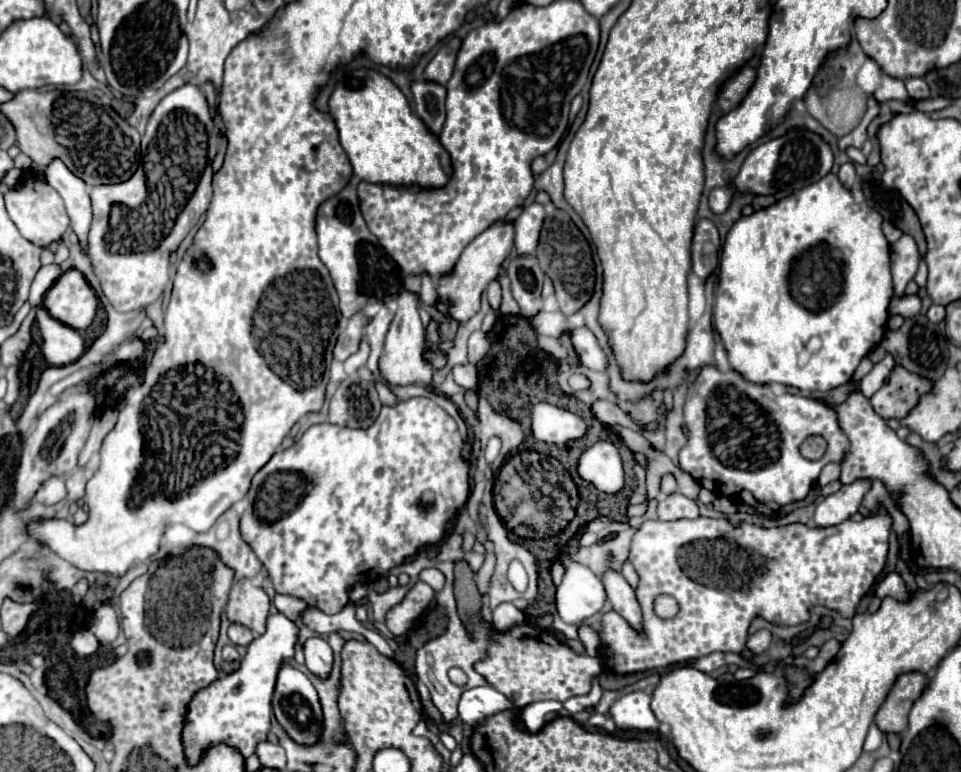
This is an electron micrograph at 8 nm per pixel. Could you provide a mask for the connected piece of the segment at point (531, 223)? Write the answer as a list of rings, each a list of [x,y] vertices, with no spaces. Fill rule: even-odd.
[[[532,202],[522,208],[522,214],[514,220],[514,244],[518,254],[534,254],[540,226],[544,220],[544,206],[538,202]]]

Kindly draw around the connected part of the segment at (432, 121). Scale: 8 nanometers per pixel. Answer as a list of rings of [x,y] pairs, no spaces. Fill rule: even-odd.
[[[416,80],[410,84],[410,90],[414,96],[418,118],[434,136],[440,136],[446,122],[446,88],[432,80]]]

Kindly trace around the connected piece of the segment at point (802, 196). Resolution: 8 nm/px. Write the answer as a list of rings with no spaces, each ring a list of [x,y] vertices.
[[[828,174],[822,180],[802,188],[800,192],[780,200],[778,204],[758,210],[752,216],[742,216],[732,230],[726,236],[722,258],[720,258],[720,282],[716,288],[716,302],[714,302],[714,328],[718,330],[732,370],[742,374],[748,382],[754,384],[770,384],[778,382],[784,386],[794,386],[798,390],[820,390],[828,392],[832,388],[838,388],[846,384],[854,370],[858,368],[860,360],[880,344],[882,336],[887,330],[888,323],[888,302],[892,298],[892,276],[890,276],[890,244],[884,238],[882,230],[882,216],[872,210],[866,204],[856,204],[850,190],[846,190],[836,174]]]

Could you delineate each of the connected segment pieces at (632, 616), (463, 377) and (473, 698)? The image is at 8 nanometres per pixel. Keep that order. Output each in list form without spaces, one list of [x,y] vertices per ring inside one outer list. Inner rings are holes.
[[[608,568],[602,576],[602,584],[606,588],[606,596],[608,596],[608,602],[612,604],[612,608],[630,622],[632,628],[640,630],[640,624],[642,624],[642,612],[640,612],[640,606],[638,606],[638,600],[636,600],[636,594],[632,590],[632,586],[626,582],[626,578]]]
[[[464,364],[464,366],[456,366],[454,370],[454,380],[460,382],[460,386],[476,386],[476,366],[474,364]]]
[[[478,686],[462,692],[458,702],[458,718],[470,726],[478,726],[490,714],[496,714],[506,708],[514,706],[504,694],[500,694],[492,686]]]

